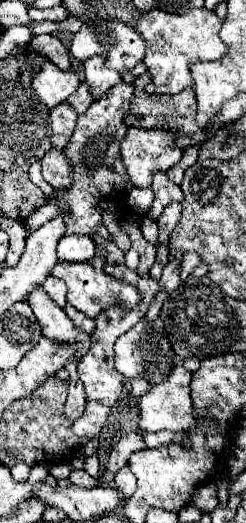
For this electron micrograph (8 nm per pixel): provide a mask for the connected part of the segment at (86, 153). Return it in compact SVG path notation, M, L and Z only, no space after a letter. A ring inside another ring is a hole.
M120 80L120 84L112 86L102 100L94 100L88 108L88 112L78 116L78 124L76 130L70 138L70 142L64 148L64 156L68 158L70 166L72 166L72 184L70 188L58 190L54 198L48 198L46 204L42 204L40 208L36 208L36 212L32 212L22 224L26 234L32 234L36 228L40 228L42 224L46 224L48 220L62 216L64 218L64 226L66 226L66 234L86 234L86 236L94 236L96 228L102 224L102 216L104 212L112 212L112 216L116 220L120 220L120 228L122 232L128 234L132 248L140 254L140 264L136 274L140 278L148 278L150 268L156 260L156 246L152 246L140 232L140 224L138 218L134 214L134 210L128 206L126 198L128 198L128 190L132 190L132 182L128 180L128 172L122 164L120 158L120 144L126 136L128 126L124 124L124 114L130 108L130 100L134 94L134 86L130 82Z

